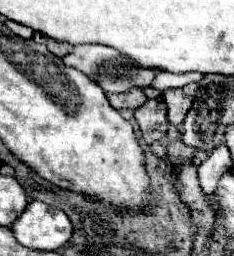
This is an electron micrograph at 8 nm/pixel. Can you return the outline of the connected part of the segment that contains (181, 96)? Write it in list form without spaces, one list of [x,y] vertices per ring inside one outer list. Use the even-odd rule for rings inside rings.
[[[190,83],[190,85],[184,85],[180,89],[166,89],[166,91],[162,91],[162,101],[168,105],[168,121],[172,125],[178,127],[184,121],[188,109],[192,107],[196,89],[198,89],[198,85]]]

